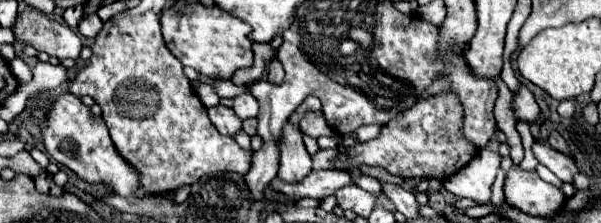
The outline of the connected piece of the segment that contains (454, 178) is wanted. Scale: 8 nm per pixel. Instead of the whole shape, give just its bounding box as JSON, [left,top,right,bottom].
[443,149,501,205]

